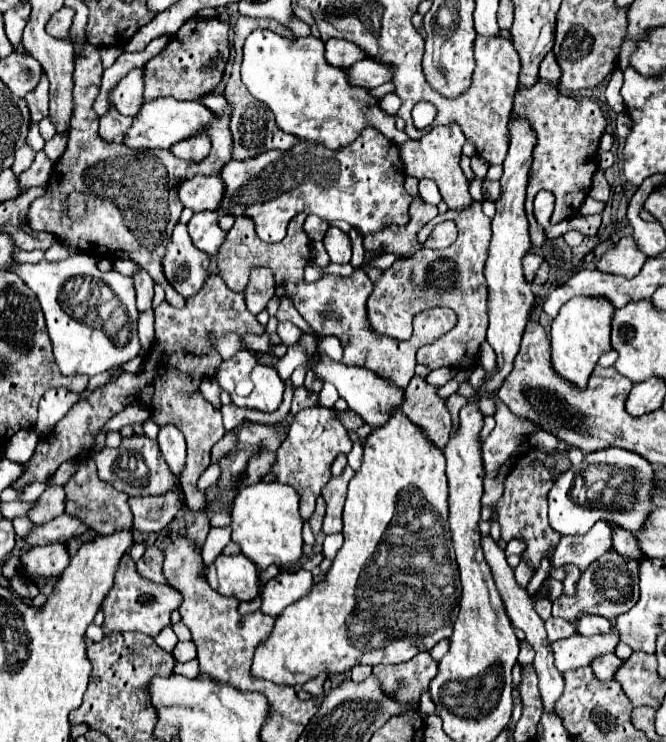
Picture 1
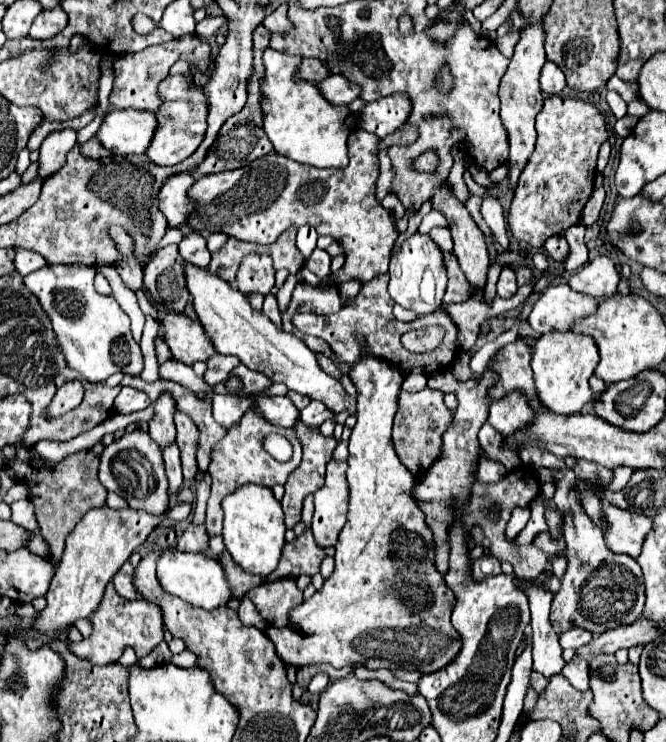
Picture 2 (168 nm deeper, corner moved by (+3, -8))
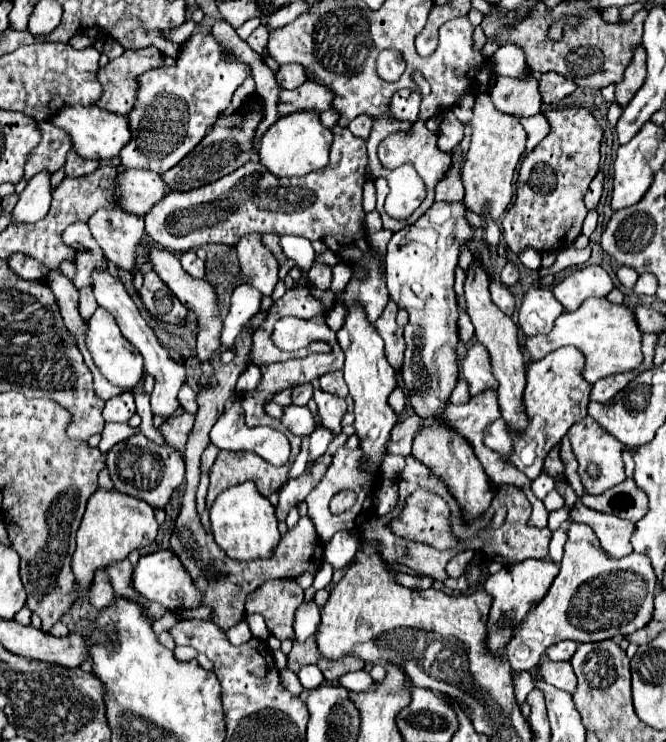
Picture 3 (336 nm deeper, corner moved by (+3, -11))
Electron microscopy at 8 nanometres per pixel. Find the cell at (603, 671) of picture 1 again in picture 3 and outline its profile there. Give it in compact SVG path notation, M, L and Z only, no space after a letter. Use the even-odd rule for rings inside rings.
M541 659L541 663L531 673L533 673L535 681L545 681L567 693L573 693L577 687L577 679L567 661L565 663L549 663L547 659Z

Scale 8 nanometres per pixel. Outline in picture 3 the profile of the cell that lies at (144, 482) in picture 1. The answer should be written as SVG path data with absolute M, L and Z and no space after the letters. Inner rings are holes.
M141 433L117 443L107 453L107 467L117 491L143 499L151 507L165 507L171 499L171 493L183 483L185 477L183 453L169 445L157 445Z

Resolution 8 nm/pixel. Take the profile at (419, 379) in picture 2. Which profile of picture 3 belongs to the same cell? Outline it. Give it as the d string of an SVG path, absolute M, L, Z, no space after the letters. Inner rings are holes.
M397 387L397 389L389 395L387 403L389 403L389 407L391 407L397 415L401 415L401 411L405 409L405 393L403 393L403 389Z

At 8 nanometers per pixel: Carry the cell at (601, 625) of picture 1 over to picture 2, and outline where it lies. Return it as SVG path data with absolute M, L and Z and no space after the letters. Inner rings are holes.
M571 628L559 636L559 642L561 642L561 648L577 650L577 648L585 646L591 638L593 638L593 634L585 632L585 628Z

